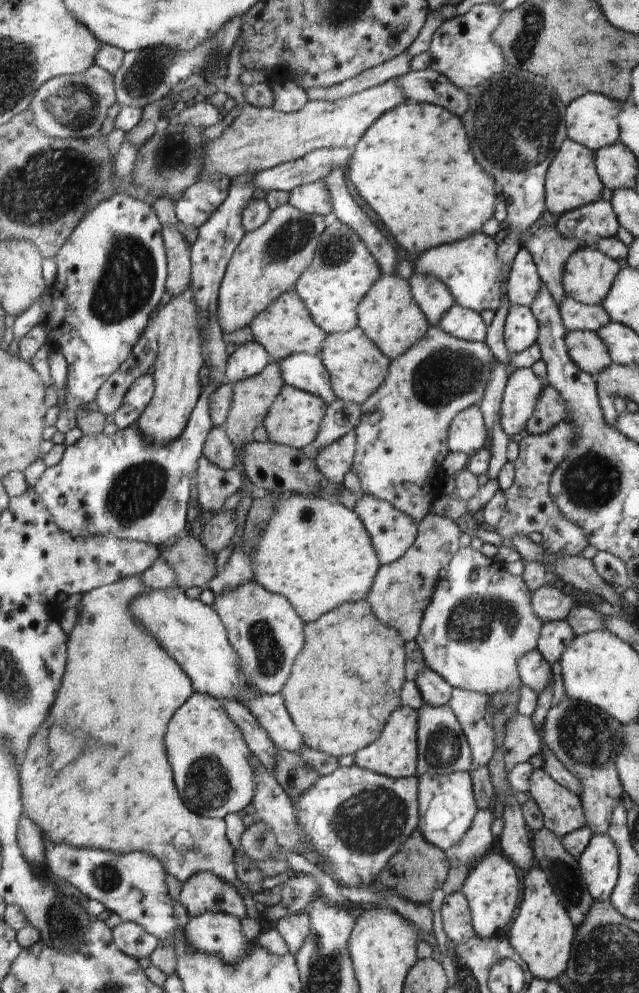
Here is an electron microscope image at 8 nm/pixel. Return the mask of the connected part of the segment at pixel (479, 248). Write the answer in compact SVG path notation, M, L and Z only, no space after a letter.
M484 233L424 252L414 264L413 274L416 272L436 277L448 287L458 305L477 313L488 309L496 310L507 298L510 270L500 260L500 256L496 258L496 240Z

